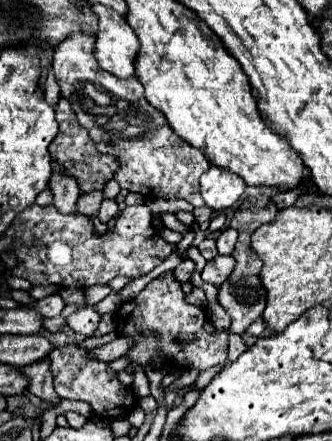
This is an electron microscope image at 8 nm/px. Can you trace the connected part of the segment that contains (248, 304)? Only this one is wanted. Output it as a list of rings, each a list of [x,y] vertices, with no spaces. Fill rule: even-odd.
[[[247,276],[247,278],[227,278],[219,286],[219,304],[229,312],[233,318],[231,330],[235,334],[243,334],[247,326],[263,314],[267,292],[263,290],[261,276]]]

